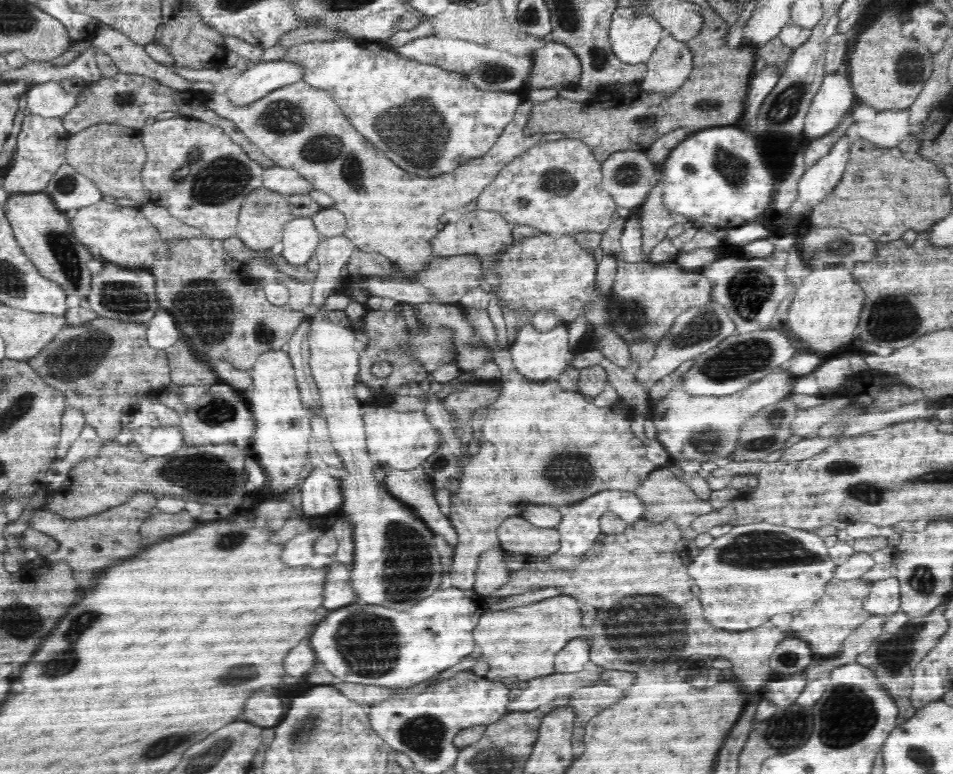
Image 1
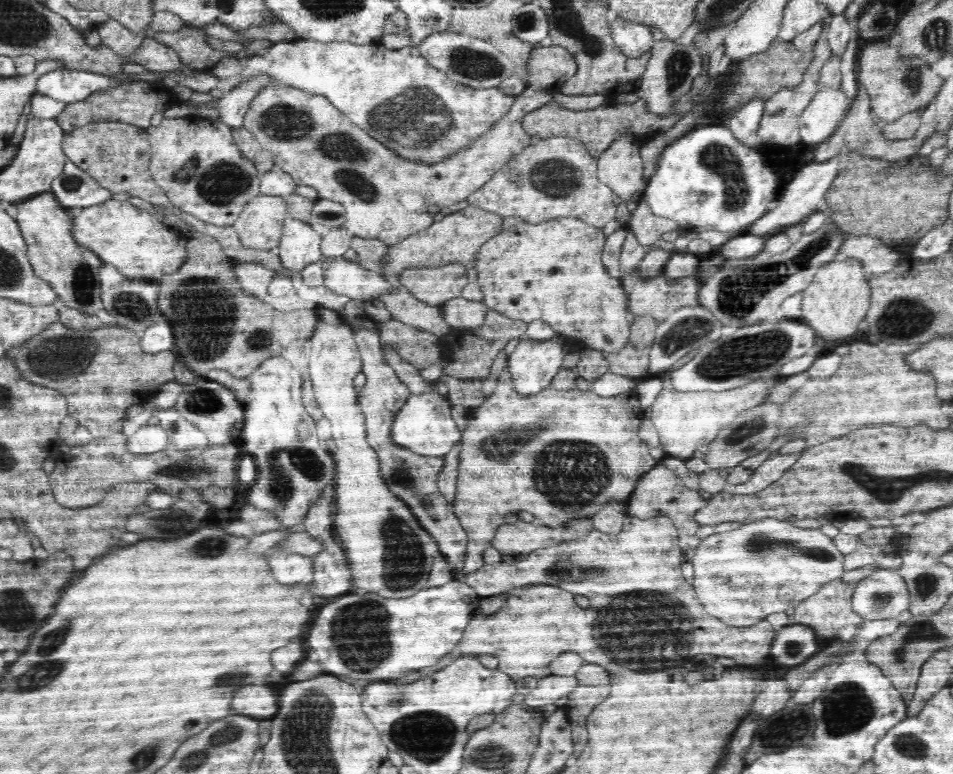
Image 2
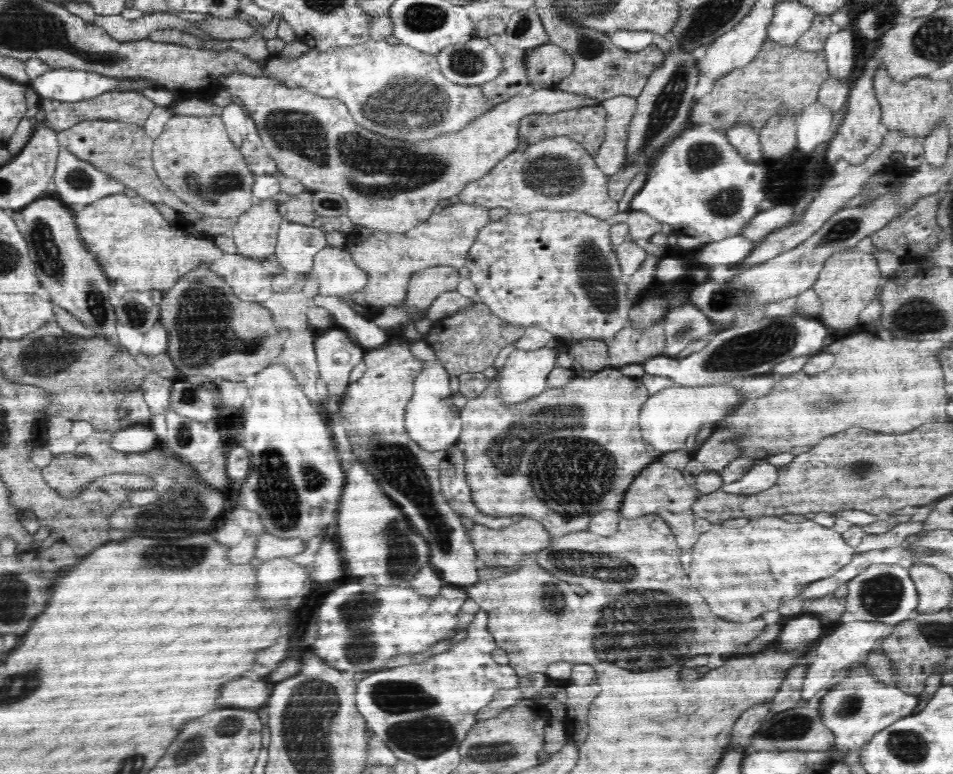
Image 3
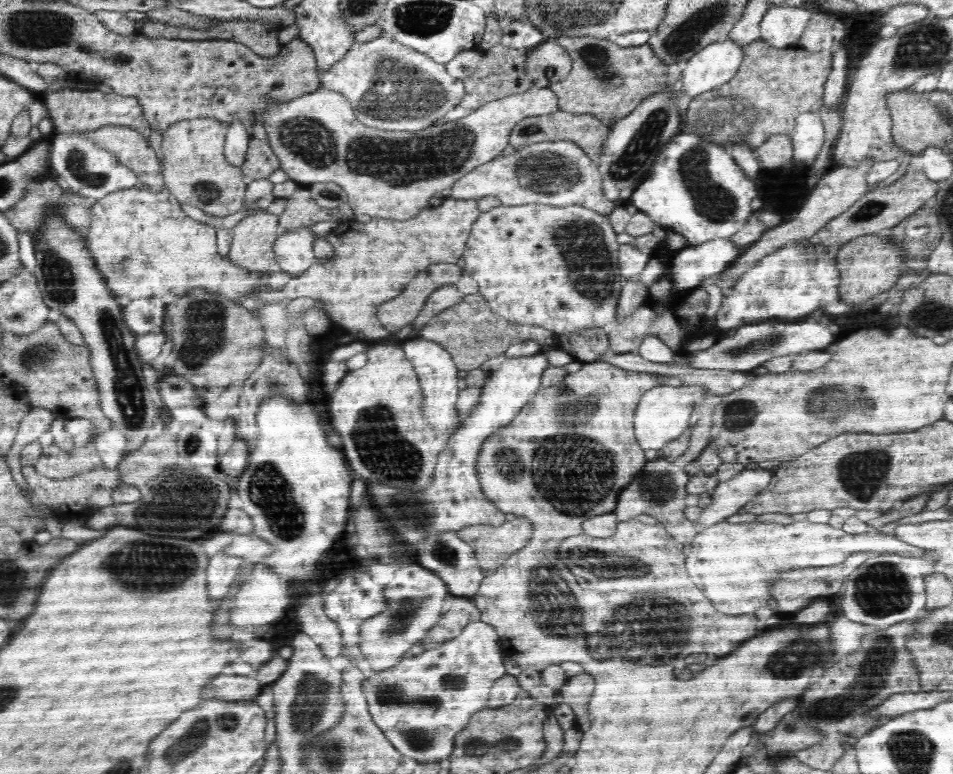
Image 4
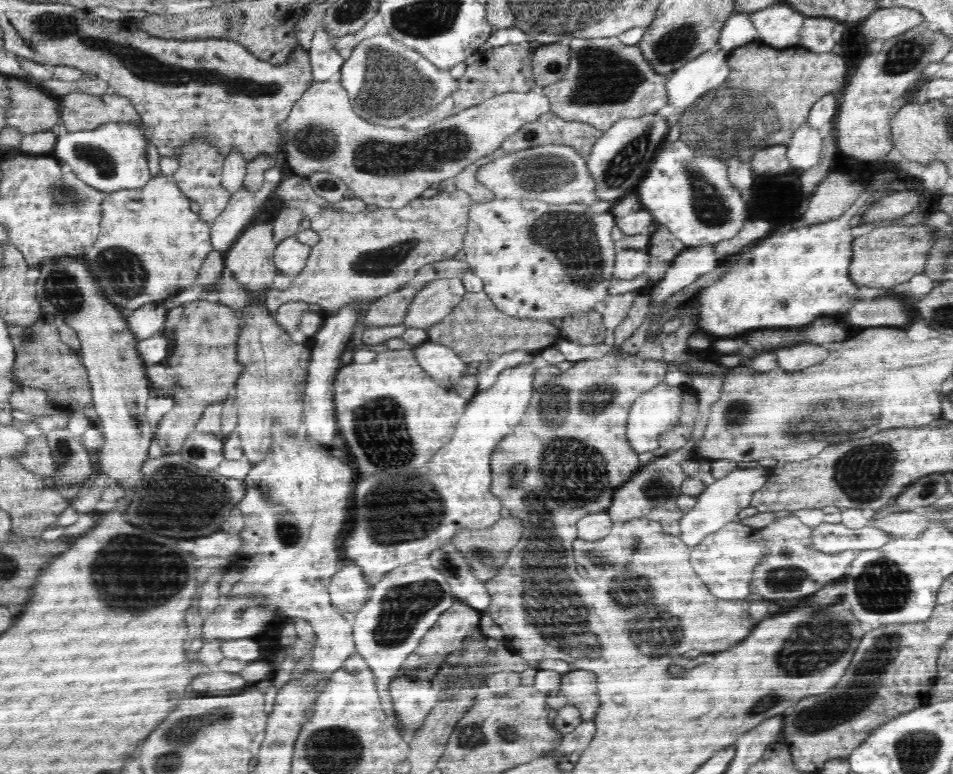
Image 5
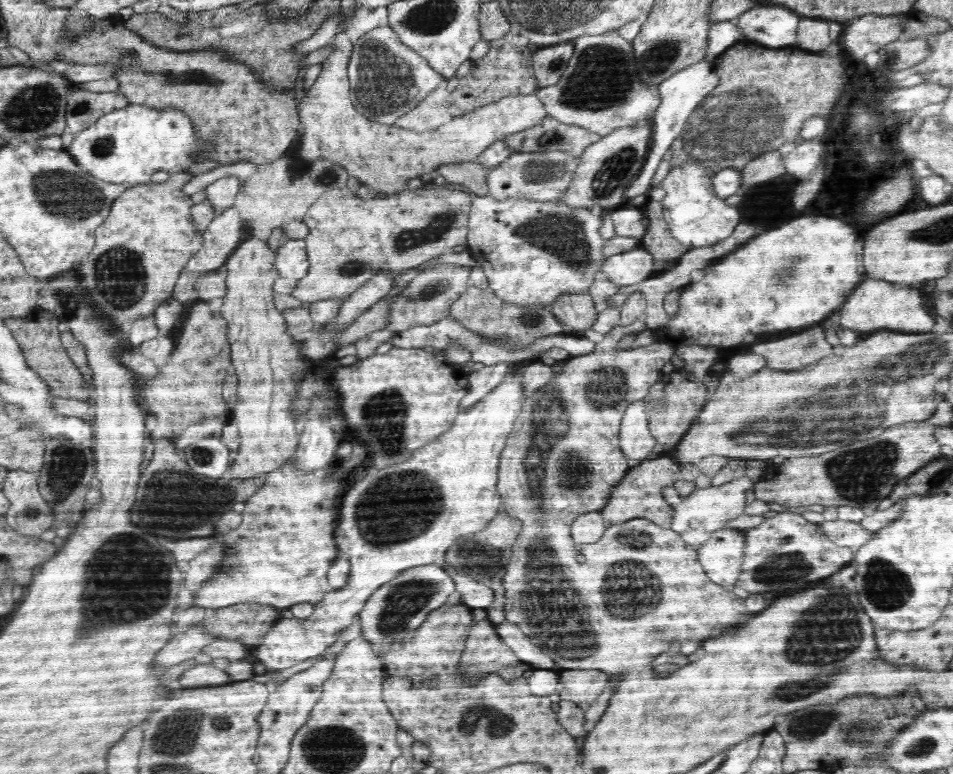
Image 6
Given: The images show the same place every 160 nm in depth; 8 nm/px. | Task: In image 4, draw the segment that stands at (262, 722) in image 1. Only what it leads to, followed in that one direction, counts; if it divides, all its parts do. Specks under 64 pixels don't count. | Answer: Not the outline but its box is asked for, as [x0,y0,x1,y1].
[208,676,260,702]

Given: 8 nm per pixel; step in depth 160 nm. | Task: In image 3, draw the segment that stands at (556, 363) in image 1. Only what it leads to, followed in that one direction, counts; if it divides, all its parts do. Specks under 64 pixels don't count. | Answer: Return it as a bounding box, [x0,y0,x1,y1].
[497,345,558,405]

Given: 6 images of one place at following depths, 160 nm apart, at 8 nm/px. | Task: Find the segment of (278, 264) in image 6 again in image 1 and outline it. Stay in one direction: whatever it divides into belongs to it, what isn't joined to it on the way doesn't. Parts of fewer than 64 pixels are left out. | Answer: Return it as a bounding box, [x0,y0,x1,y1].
[282,217,323,265]

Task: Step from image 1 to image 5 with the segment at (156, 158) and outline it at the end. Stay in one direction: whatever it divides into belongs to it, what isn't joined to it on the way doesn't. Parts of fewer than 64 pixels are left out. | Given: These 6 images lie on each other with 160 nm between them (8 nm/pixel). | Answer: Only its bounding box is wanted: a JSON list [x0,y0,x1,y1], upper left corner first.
[173,135,233,222]

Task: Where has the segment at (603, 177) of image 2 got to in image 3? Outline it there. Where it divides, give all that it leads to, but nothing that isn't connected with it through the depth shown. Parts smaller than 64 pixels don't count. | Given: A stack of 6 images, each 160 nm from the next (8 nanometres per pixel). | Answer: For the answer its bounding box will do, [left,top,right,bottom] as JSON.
[593,96,636,177]

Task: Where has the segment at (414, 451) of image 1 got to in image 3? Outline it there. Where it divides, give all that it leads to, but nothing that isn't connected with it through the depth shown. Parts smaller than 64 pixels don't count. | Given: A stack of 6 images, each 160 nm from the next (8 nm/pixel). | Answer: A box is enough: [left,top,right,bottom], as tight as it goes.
[406,340,462,452]

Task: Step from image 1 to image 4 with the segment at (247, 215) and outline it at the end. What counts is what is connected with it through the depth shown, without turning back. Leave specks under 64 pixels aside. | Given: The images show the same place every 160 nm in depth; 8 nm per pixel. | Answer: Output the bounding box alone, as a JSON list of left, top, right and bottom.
[227,212,279,273]

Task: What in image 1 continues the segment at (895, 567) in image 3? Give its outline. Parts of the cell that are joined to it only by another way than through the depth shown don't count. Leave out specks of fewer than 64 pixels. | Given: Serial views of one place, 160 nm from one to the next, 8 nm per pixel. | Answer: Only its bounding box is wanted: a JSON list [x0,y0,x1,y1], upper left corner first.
[864,577,900,616]

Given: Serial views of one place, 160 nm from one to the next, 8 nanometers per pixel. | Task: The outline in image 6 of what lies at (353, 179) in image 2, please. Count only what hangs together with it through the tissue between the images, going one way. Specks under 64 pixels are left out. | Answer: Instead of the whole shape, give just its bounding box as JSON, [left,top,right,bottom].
[297,33,547,194]

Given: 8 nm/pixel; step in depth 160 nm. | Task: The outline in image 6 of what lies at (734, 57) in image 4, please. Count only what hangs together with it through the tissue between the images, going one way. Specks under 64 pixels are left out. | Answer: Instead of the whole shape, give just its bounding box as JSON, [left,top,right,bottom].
[625,58,718,198]

